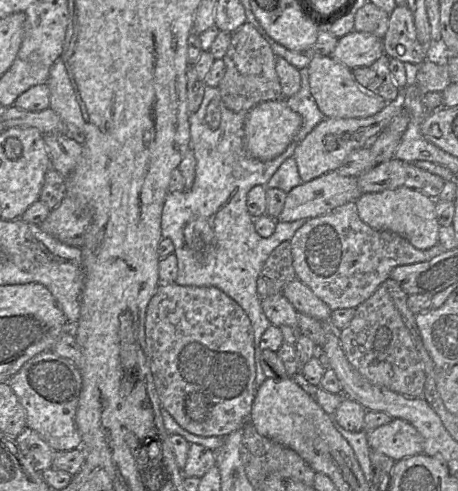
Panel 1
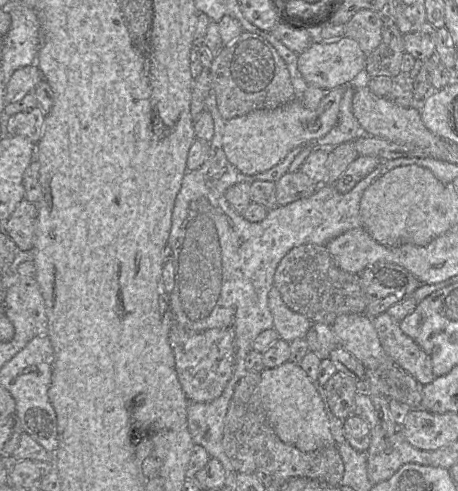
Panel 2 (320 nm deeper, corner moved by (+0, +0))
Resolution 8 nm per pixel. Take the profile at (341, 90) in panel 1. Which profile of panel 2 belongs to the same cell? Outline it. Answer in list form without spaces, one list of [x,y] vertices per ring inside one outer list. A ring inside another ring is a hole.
[[[364,71],[363,77],[352,84],[355,86],[352,99],[353,114],[366,131],[366,134],[388,139],[396,143],[409,143],[423,148],[434,145],[442,139],[434,135],[424,125],[419,107],[403,107],[394,103],[389,98],[373,94],[367,86],[367,79],[369,78]]]

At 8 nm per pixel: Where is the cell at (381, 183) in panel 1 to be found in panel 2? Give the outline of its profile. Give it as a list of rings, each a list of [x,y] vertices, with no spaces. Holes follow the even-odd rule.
[[[287,171],[276,182],[276,200],[278,206],[312,195],[320,186],[301,171]]]

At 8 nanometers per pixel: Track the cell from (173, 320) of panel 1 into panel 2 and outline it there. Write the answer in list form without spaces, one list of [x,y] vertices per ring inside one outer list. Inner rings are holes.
[[[177,322],[172,323],[169,343],[174,354],[178,380],[188,401],[211,402],[222,394],[234,370],[234,339],[235,334],[230,327],[195,332]]]

